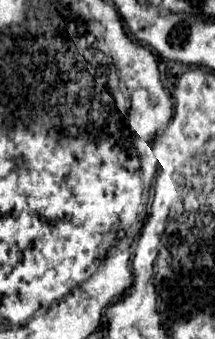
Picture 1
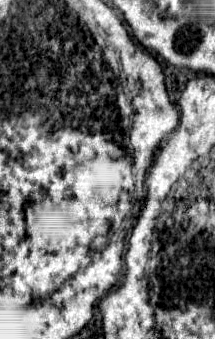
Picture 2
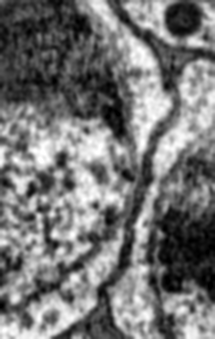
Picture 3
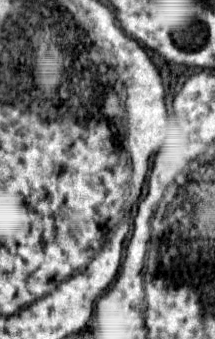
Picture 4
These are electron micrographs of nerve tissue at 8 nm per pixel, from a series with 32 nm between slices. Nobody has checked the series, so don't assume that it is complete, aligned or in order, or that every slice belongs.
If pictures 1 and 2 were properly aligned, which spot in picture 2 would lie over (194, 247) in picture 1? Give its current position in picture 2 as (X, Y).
(188, 240)

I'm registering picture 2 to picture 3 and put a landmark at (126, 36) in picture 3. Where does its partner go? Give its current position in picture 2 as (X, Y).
(131, 51)

